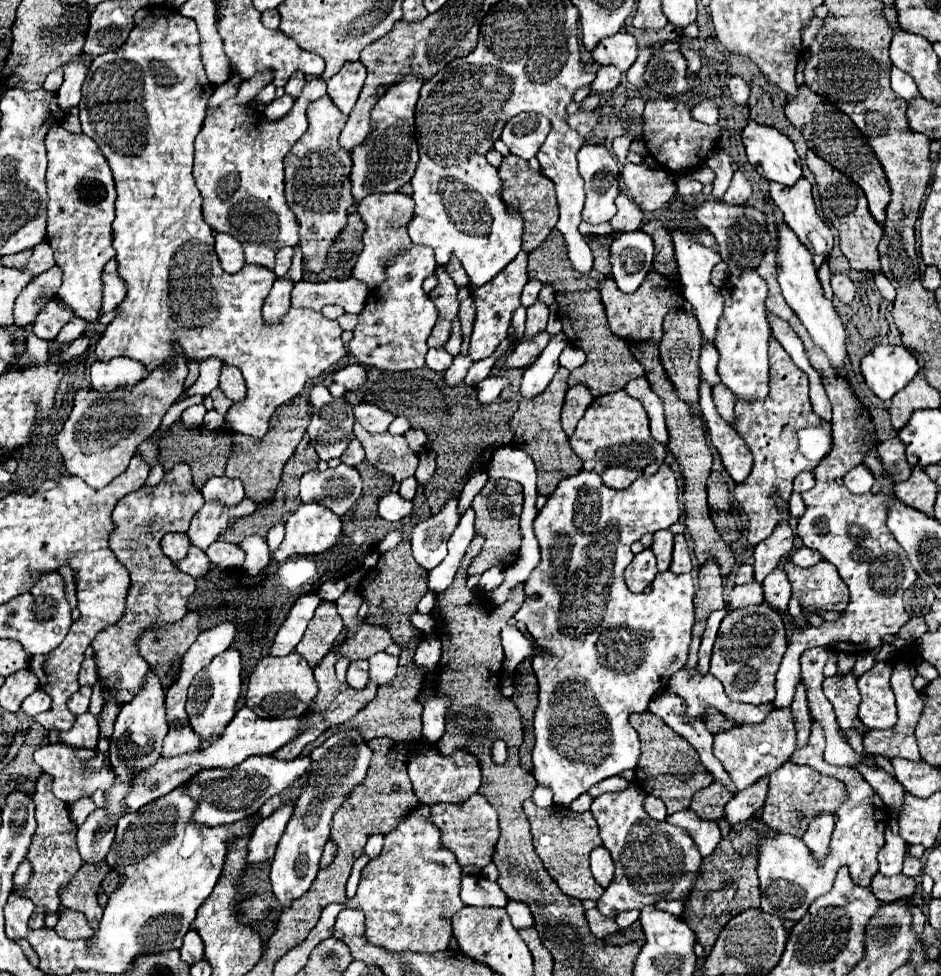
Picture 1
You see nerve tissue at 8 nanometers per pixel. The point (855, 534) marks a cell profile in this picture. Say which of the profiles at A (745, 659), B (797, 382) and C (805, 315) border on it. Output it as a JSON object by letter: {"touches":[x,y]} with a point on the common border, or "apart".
{"A":{"touches":[777,672]},"B":{"touches":[829,448]},"C":{"touches":[802,323]}}

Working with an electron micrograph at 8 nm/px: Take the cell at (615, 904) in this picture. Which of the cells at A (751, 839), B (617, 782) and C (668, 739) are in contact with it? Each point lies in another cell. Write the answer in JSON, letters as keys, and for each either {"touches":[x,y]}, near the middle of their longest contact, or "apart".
{"A":{"touches":[697,876]},"B":{"touches":[612,793]},"C":{"touches":[641,787]}}

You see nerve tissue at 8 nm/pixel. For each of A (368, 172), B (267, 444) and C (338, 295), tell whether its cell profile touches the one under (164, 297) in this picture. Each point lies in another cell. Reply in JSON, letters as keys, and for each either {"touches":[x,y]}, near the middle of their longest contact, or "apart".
{"A":"apart","B":{"touches":[273,412]},"C":{"touches":[305,308]}}

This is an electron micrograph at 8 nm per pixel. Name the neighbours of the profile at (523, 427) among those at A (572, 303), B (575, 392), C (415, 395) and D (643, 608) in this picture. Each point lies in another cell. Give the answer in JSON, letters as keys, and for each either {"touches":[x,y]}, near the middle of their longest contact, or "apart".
{"A":{"touches":[567,379]},"B":{"touches":[560,414]},"C":{"touches":[510,417]},"D":{"touches":[562,479]}}

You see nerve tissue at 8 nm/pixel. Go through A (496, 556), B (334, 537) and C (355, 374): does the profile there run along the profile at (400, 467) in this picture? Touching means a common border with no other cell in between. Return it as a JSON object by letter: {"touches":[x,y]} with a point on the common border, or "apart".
{"A":"apart","B":"apart","C":"apart"}

